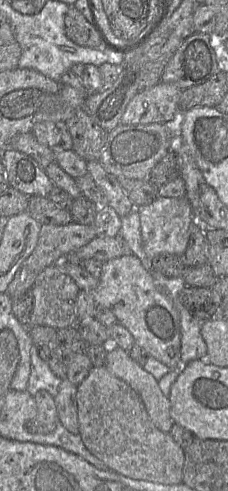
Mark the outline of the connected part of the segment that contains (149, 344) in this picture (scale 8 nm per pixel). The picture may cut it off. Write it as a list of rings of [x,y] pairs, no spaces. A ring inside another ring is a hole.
[[[132,253],[103,263],[97,287],[91,291],[97,305],[113,312],[117,323],[125,327],[148,356],[155,358],[170,369],[180,369],[180,318],[170,297],[163,292],[138,257]]]

